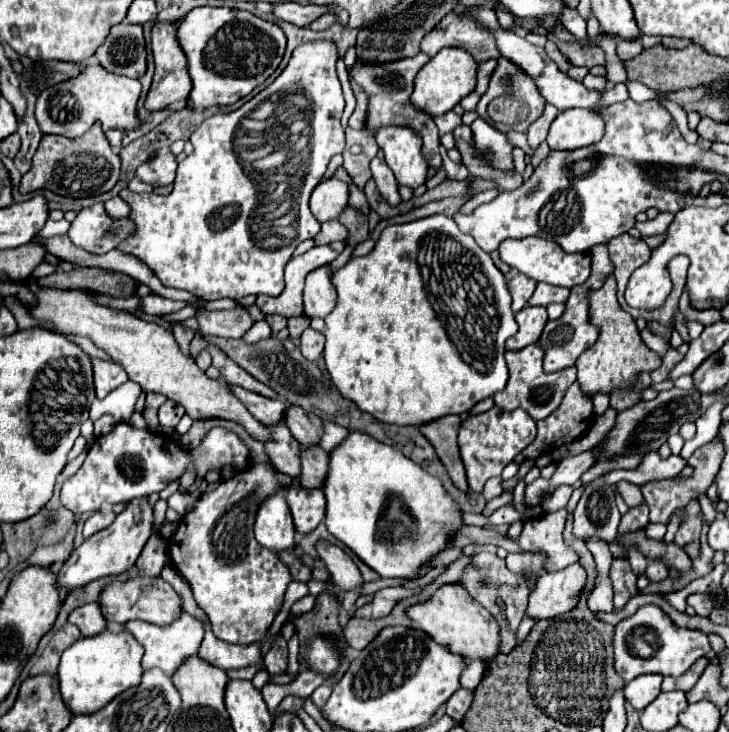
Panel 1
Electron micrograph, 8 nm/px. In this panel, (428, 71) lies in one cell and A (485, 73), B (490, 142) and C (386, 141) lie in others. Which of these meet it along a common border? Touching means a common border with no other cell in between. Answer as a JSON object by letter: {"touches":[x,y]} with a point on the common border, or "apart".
{"A":{"touches":[475,77]},"B":"apart","C":"apart"}

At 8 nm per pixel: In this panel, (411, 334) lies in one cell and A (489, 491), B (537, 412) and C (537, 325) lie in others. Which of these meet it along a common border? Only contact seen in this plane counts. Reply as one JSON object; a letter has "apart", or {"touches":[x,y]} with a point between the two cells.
{"A":"apart","B":{"touches":[507,372]},"C":{"touches":[515,333]}}

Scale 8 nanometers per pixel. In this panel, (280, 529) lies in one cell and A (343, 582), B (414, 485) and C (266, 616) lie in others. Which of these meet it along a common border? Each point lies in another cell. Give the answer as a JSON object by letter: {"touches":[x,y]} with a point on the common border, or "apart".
{"A":"apart","B":"apart","C":{"touches":[254,522]}}

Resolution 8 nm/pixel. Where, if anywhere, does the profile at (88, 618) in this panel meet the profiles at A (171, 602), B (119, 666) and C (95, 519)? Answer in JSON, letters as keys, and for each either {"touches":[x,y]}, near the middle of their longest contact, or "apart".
{"A":{"touches":[102,611]},"B":{"touches":[94,635]},"C":"apart"}

